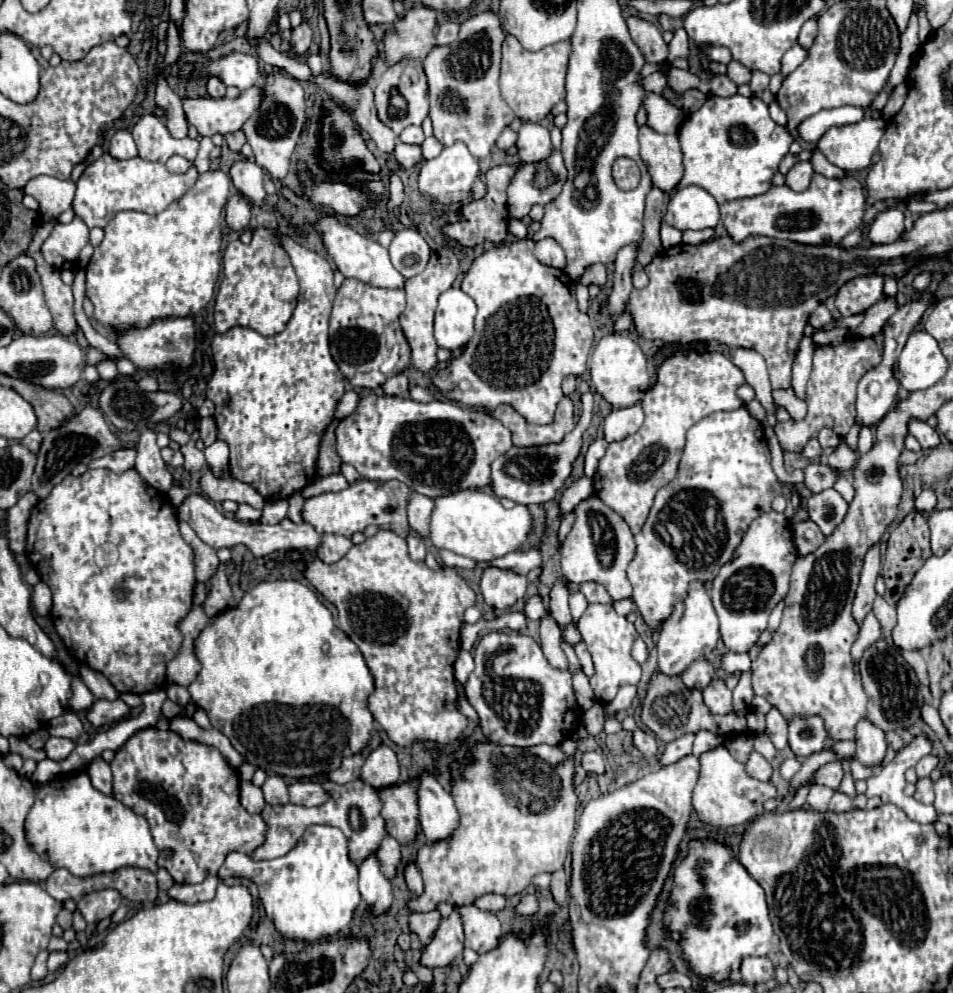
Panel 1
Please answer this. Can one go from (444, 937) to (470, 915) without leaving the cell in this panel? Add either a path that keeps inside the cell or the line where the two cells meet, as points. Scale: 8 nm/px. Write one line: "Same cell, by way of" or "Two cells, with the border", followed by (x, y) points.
Two cells, with the border (442, 918), (447, 918), (449, 915), (451, 915), (451, 913), (454, 912), (457, 912), (460, 915), (461, 923), (464, 929), (464, 948)

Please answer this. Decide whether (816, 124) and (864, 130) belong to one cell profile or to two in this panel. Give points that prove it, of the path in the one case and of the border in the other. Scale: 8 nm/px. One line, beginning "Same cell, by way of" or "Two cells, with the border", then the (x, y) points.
Two cells, with the border (816, 145), (817, 141), (831, 127), (854, 125), (862, 121), (866, 116)

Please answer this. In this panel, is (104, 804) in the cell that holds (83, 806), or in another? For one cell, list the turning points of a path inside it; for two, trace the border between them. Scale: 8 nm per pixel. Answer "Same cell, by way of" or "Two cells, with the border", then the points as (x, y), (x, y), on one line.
Same cell, by way of (84, 807)

